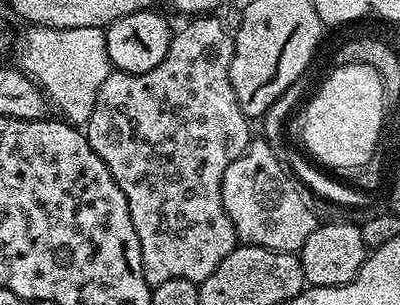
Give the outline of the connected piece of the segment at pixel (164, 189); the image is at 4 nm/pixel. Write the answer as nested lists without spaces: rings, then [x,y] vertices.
[[[197,16],[186,22],[189,23],[182,30],[178,29],[174,33],[171,48],[167,48],[165,59],[155,68],[151,68],[151,72],[125,74],[122,70],[113,70],[109,73],[107,80],[103,80],[103,88],[99,88],[99,96],[95,100],[95,112],[91,112],[87,123],[87,137],[91,148],[95,148],[95,152],[103,160],[103,164],[107,164],[107,168],[111,172],[115,184],[119,184],[123,196],[127,196],[131,224],[135,224],[135,236],[139,236],[143,276],[151,288],[163,284],[163,280],[175,280],[176,278],[191,280],[199,284],[207,276],[211,276],[211,272],[215,272],[215,268],[219,268],[219,264],[223,264],[225,257],[239,245],[235,228],[223,208],[223,196],[221,195],[223,172],[227,172],[229,165],[235,160],[239,160],[239,156],[243,156],[243,152],[249,147],[251,141],[250,119],[246,118],[243,108],[239,108],[239,100],[235,100],[235,88],[231,88],[229,69],[233,55],[233,34],[230,27],[228,30],[217,19],[217,16]]]

